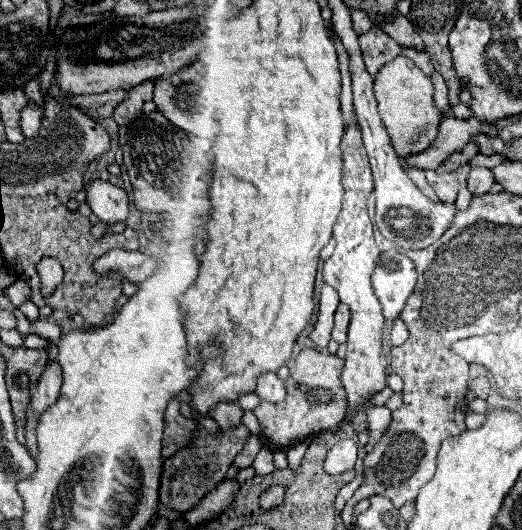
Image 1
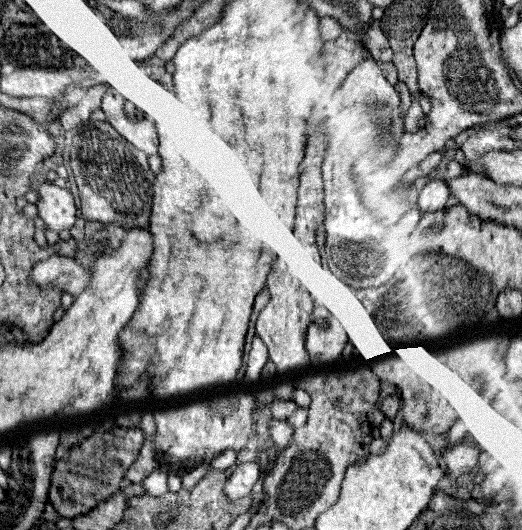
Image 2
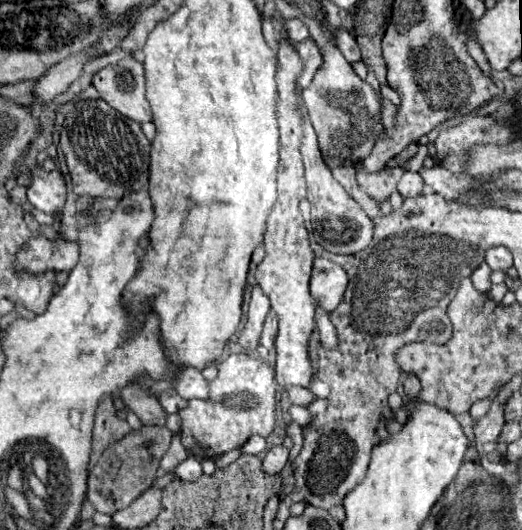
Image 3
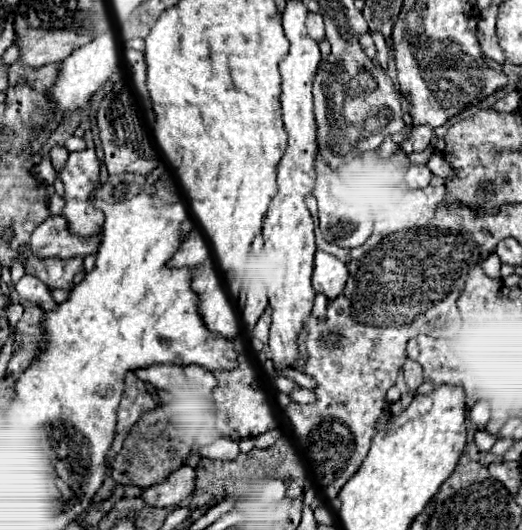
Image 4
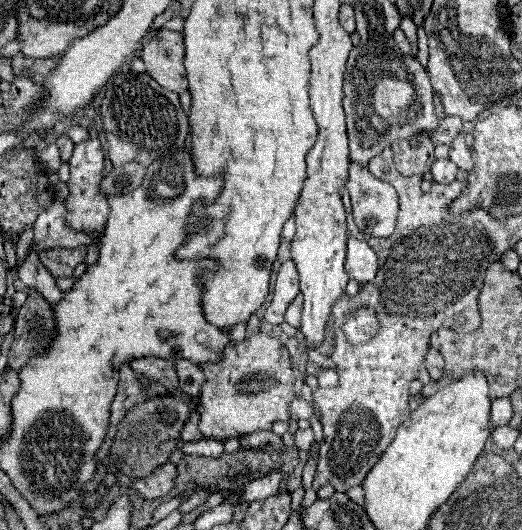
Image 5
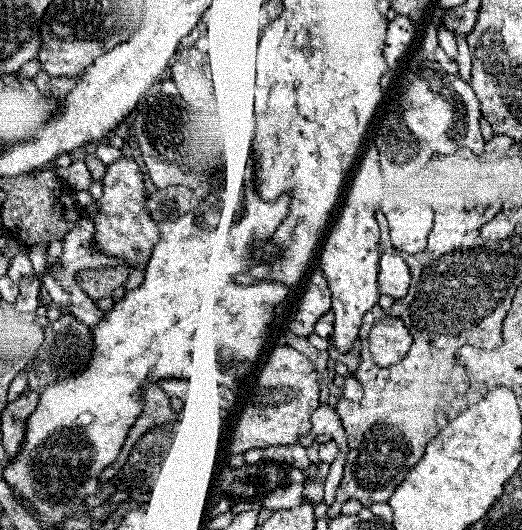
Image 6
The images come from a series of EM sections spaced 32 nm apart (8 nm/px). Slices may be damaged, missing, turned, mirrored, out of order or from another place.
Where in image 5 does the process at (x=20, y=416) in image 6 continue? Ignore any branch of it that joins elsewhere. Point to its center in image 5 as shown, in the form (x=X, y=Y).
(x=0, y=400)

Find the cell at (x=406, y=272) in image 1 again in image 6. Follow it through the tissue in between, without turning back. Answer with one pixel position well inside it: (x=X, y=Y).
(x=395, y=277)

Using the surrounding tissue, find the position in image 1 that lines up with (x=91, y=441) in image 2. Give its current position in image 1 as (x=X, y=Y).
(x=194, y=441)

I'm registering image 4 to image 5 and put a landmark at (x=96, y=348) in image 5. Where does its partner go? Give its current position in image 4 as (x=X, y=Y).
(x=96, y=358)

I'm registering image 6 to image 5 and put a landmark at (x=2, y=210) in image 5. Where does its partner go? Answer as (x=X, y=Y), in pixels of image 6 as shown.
(x=28, y=227)

